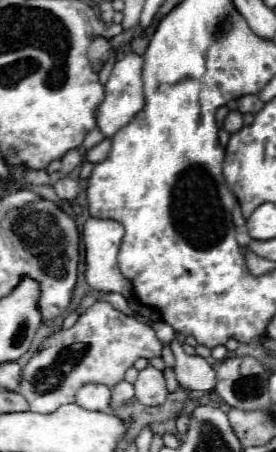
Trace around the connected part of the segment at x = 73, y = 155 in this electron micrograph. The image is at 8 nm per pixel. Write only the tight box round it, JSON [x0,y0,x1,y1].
[61,148,83,174]

